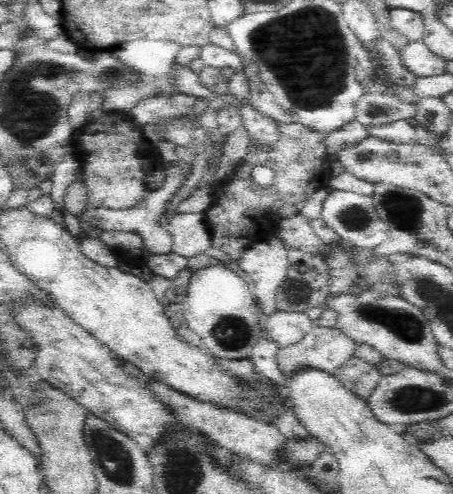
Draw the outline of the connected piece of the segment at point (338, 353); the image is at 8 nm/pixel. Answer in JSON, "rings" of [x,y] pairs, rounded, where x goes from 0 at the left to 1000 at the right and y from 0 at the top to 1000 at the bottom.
{"rings":[[[693,660],[662,692],[614,704],[609,709],[609,735],[614,735],[618,755],[636,771],[636,779],[649,773],[647,765],[656,763],[662,751],[675,747],[698,747],[702,753],[737,763],[744,749],[781,723],[781,704],[786,704],[786,692],[764,680],[764,674],[744,660],[733,664]]]}

